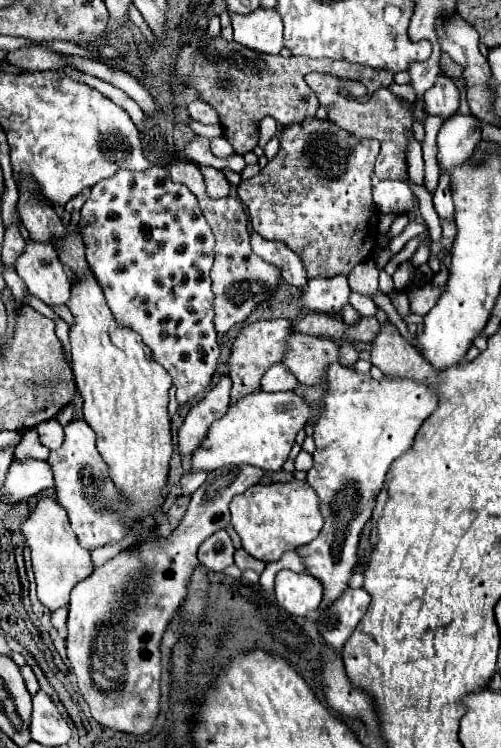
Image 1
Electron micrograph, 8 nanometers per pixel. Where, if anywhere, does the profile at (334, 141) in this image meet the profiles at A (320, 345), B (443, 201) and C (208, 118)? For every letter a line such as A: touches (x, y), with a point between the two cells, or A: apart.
A: apart
B: apart
C: apart

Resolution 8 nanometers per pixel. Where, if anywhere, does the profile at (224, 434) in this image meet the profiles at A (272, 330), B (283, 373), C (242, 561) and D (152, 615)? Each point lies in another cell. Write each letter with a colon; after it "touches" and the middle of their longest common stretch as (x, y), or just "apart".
A: touches (244, 397)
B: touches (276, 391)
C: apart
D: touches (238, 464)

